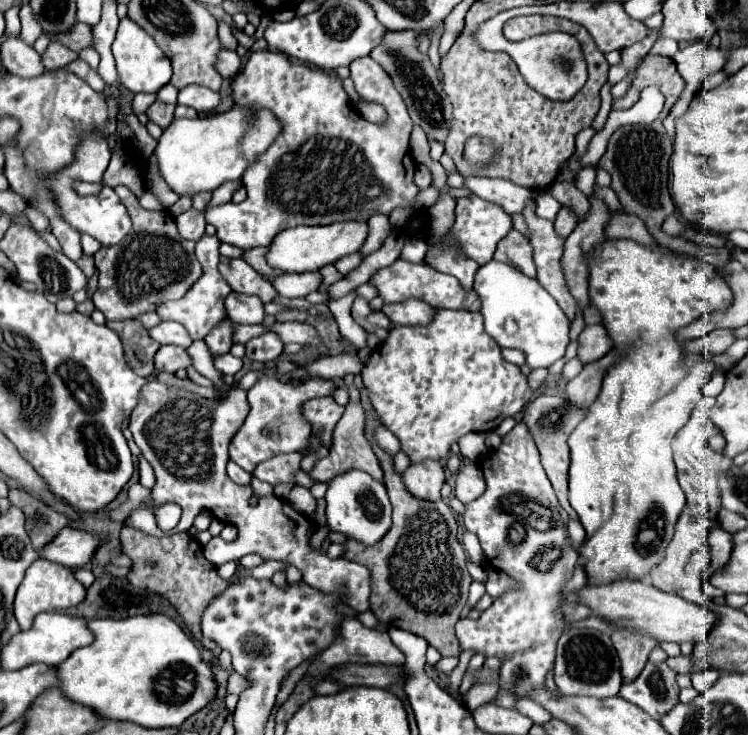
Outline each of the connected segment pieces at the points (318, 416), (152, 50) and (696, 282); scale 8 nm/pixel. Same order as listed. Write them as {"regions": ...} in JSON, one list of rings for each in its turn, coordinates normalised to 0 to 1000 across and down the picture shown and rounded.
{"regions":[[[[420,541],[412,550],[406,550],[406,569],[417,577],[420,585],[430,585],[430,601],[441,607],[444,601],[444,585],[449,574],[457,569],[460,555],[447,547],[447,541]]],[[[171,24],[160,27],[155,54],[150,60],[150,71],[152,71],[152,82],[155,82],[155,95],[158,95],[158,112],[166,120],[171,120],[174,125],[209,128],[217,117],[222,117],[227,112],[227,103],[230,103],[227,82],[209,63],[209,57],[198,46],[193,46],[193,41],[187,41],[187,35],[182,35],[176,27],[171,27]]],[[[829,324],[829,327],[807,327],[805,332],[794,335],[786,346],[786,400],[789,400],[789,411],[791,416],[805,427],[805,444],[813,449],[816,463],[821,465],[821,473],[832,476],[832,484],[824,495],[818,495],[816,503],[810,503],[807,517],[805,517],[805,528],[799,541],[791,547],[791,552],[786,555],[783,569],[770,580],[770,585],[759,593],[759,607],[762,607],[762,642],[759,642],[759,667],[762,667],[762,688],[773,697],[775,713],[783,721],[783,735],[775,743],[775,759],[786,784],[789,795],[813,795],[829,786],[864,786],[869,781],[869,773],[880,770],[888,762],[888,751],[890,743],[896,740],[898,729],[901,729],[901,713],[917,686],[914,680],[914,669],[906,661],[904,653],[904,634],[898,626],[898,596],[904,593],[904,588],[922,571],[925,558],[930,552],[930,547],[939,541],[939,525],[944,522],[944,517],[949,514],[949,509],[957,503],[957,495],[952,490],[949,482],[920,482],[912,476],[914,465],[906,463],[906,449],[917,446],[920,441],[925,441],[928,435],[944,430],[944,427],[955,427],[955,424],[968,424],[976,414],[979,414],[979,395],[976,389],[968,384],[968,378],[944,356],[917,348],[917,346],[904,346],[904,343],[882,343],[866,335],[858,335],[848,327],[840,324]]]]}

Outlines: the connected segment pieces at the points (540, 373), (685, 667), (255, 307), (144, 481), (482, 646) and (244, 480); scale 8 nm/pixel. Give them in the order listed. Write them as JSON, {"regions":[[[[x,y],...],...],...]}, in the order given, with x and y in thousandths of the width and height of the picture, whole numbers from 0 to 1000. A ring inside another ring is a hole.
{"regions":[[[[730,501],[711,503],[709,512],[706,512],[706,525],[709,525],[709,531],[717,533],[717,531],[730,520],[730,514],[733,514],[733,503],[730,503]]],[[[906,893],[906,895],[893,895],[890,898],[896,906],[898,906],[898,912],[904,912],[906,917],[922,917],[925,914],[925,909],[928,909],[928,895],[925,893]]],[[[310,397],[302,403],[302,422],[316,441],[348,441],[353,435],[350,408],[340,400]]],[[[184,620],[184,642],[187,642],[187,659],[195,664],[203,664],[206,661],[206,639],[190,620]]],[[[693,574],[671,596],[666,612],[642,626],[642,639],[650,653],[650,669],[623,686],[623,721],[639,729],[652,767],[695,789],[698,800],[663,814],[639,844],[615,844],[610,865],[618,884],[631,882],[650,893],[668,893],[671,939],[695,950],[709,936],[727,933],[727,920],[741,903],[743,873],[757,852],[757,844],[743,833],[746,805],[765,784],[773,754],[759,732],[759,699],[749,691],[725,637],[722,615],[701,574]]],[[[305,629],[305,648],[316,656],[316,659],[334,659],[334,645],[326,642],[321,634],[316,634],[313,629]]]]}

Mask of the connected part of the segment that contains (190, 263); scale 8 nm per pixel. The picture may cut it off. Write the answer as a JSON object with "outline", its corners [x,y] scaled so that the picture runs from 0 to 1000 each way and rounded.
{"outline":[[[155,253],[152,259],[163,278],[171,280],[179,307],[174,321],[160,332],[139,335],[126,346],[134,376],[123,411],[142,430],[142,435],[171,435],[190,424],[209,422],[214,411],[243,405],[270,376],[270,362],[259,346],[262,329],[241,321],[230,291],[219,286],[193,286],[168,253]]]}

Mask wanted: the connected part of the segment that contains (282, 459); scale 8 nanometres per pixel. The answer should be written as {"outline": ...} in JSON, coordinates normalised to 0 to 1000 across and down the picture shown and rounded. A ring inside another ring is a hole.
{"outline":[[[372,618],[369,623],[345,631],[337,645],[358,659],[369,659],[369,656],[393,659],[390,645],[401,639],[401,626],[404,626],[401,618]]]}

